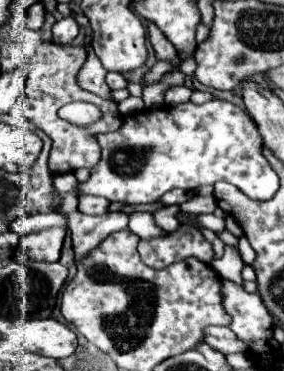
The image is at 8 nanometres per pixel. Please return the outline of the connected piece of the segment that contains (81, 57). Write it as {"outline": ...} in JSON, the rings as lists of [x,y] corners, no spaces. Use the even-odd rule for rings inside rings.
{"outline":[[[40,41],[36,45],[36,55],[28,63],[30,73],[26,77],[26,87],[22,93],[22,99],[26,103],[26,117],[30,119],[32,125],[42,129],[50,139],[52,139],[52,149],[50,149],[50,159],[48,159],[48,169],[52,173],[68,173],[80,167],[94,167],[100,161],[100,145],[94,139],[94,133],[104,133],[104,131],[116,131],[122,125],[122,115],[118,113],[118,105],[114,101],[104,101],[98,95],[82,89],[76,81],[78,71],[86,63],[86,49],[82,45],[68,45],[60,47],[54,41]],[[72,101],[86,101],[98,105],[98,109],[104,113],[96,123],[88,127],[72,125],[64,119],[58,117],[58,109],[64,103]]]}

